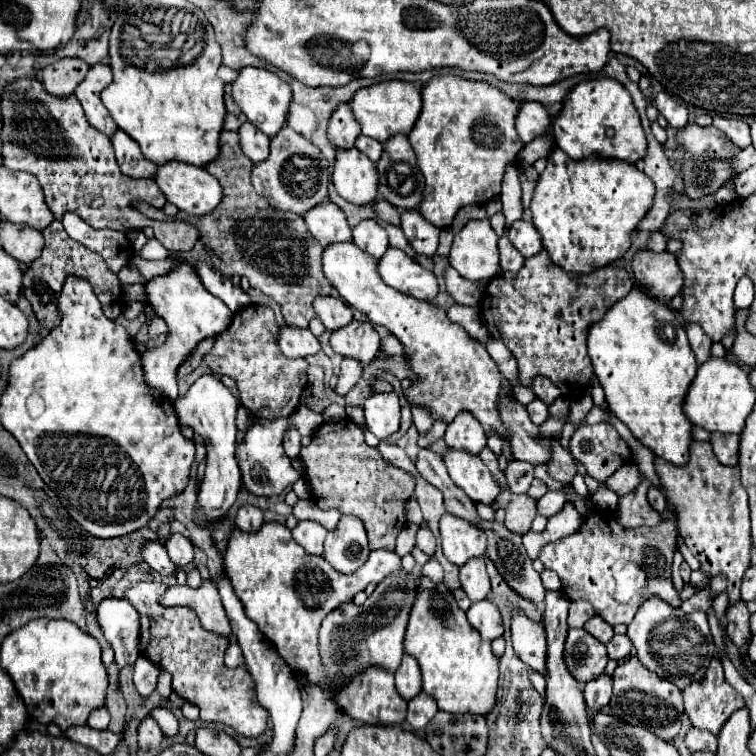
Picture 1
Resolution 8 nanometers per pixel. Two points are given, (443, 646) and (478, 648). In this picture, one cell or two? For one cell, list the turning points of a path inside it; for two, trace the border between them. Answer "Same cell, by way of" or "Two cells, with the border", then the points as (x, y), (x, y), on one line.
Same cell, by way of (463, 641)

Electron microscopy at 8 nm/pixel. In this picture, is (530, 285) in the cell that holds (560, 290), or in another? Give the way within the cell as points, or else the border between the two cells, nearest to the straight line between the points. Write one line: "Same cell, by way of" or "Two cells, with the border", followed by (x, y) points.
Same cell, by way of (553, 277)

